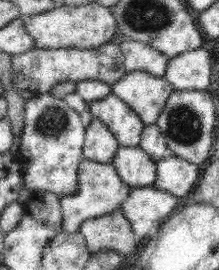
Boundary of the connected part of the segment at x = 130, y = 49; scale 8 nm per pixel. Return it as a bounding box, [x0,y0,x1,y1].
[119,38,169,78]

